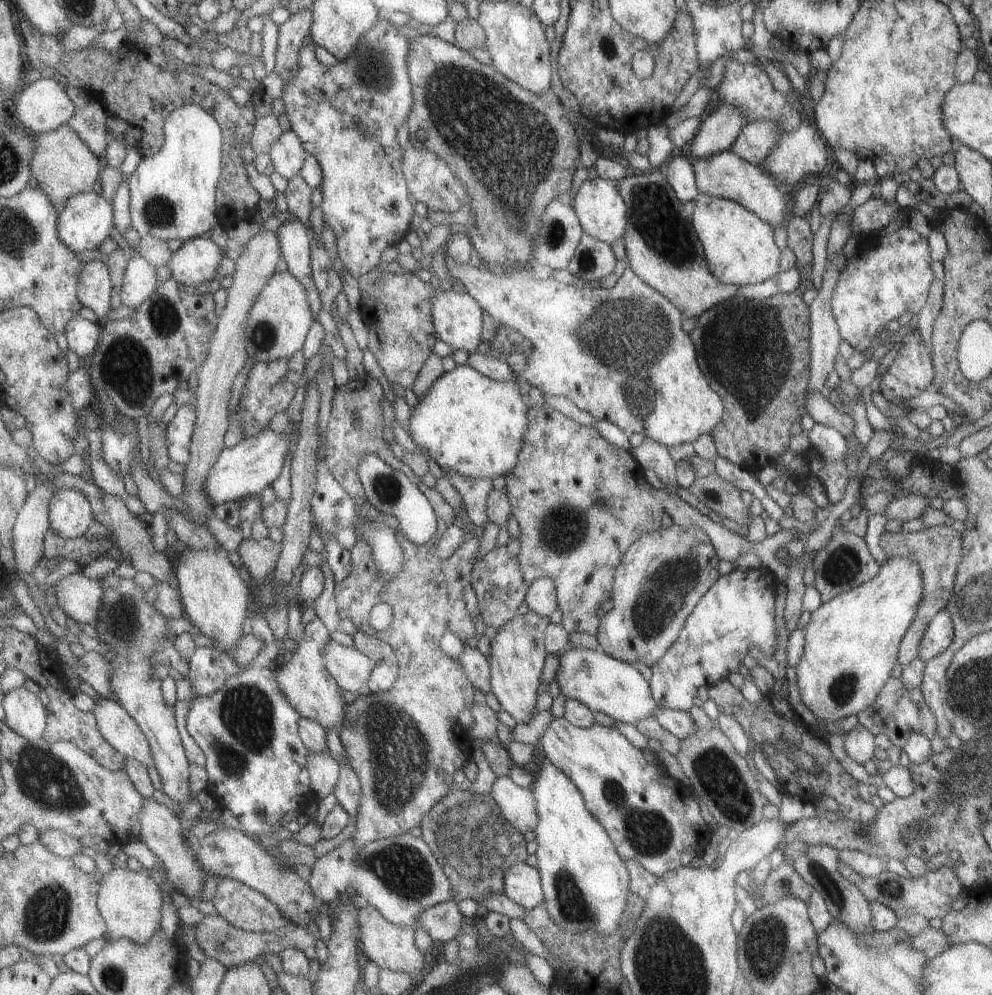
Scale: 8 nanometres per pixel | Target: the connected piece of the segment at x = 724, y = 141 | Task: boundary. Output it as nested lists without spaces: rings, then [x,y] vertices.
[[[720,104],[699,124],[697,134],[688,142],[689,159],[697,160],[728,150],[745,123],[743,112]]]

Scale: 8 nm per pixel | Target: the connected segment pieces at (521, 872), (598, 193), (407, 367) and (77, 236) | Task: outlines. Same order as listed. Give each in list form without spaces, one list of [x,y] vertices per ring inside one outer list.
[[[525,862],[512,865],[504,874],[502,894],[525,909],[539,905],[542,902],[540,871]]]
[[[599,177],[593,178],[593,180],[585,179],[575,191],[570,205],[577,216],[579,226],[586,235],[608,245],[614,240],[622,238],[627,210],[622,196],[617,192],[617,181]]]
[[[378,268],[357,278],[361,288],[360,316],[366,317],[369,328],[367,348],[376,357],[376,362],[390,384],[398,384],[403,389],[411,389],[423,365],[431,355],[438,341],[433,320],[433,286],[423,282],[414,272],[393,273]]]
[[[91,191],[77,194],[68,201],[65,210],[60,212],[57,228],[59,228],[61,242],[65,242],[65,246],[69,246],[76,253],[99,248],[116,227],[113,214],[115,214],[113,203],[109,202],[101,193]]]

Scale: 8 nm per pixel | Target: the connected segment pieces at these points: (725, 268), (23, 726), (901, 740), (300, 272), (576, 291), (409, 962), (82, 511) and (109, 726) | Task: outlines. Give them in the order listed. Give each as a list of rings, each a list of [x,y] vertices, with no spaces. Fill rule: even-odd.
[[[697,193],[693,199],[691,228],[695,231],[709,272],[723,284],[743,286],[778,274],[780,250],[773,243],[772,227],[753,212],[729,199]]]
[[[19,687],[9,691],[1,704],[6,711],[5,721],[11,730],[33,741],[44,736],[49,724],[48,707],[37,694]]]
[[[890,676],[887,682],[883,684],[875,700],[863,710],[856,712],[856,716],[857,722],[863,725],[863,728],[867,728],[873,736],[885,734],[890,740],[890,744],[900,749],[905,746],[912,732],[923,734],[929,740],[935,734],[935,717],[929,712],[927,706],[925,706],[925,701],[923,700],[919,687],[913,688],[913,690],[907,690],[907,688],[903,688],[901,679],[893,678],[893,676]]]
[[[292,214],[289,222],[281,224],[276,232],[277,238],[281,240],[281,250],[284,251],[288,271],[305,284],[313,311],[319,314],[322,300],[312,275],[311,238],[307,226]]]
[[[448,255],[446,263],[453,278],[464,285],[494,322],[513,328],[532,343],[530,356],[511,353],[502,358],[526,386],[535,386],[545,396],[563,396],[571,400],[579,410],[589,412],[594,420],[617,426],[627,438],[639,433],[663,446],[692,443],[720,421],[723,402],[709,388],[709,382],[697,366],[697,352],[689,336],[681,330],[679,310],[641,282],[629,267],[624,268],[611,288],[590,288],[589,285],[580,288],[561,283],[552,276],[534,279],[522,269],[509,274],[493,274],[480,265],[455,262]]]
[[[363,902],[360,903],[357,920],[363,952],[382,969],[411,972],[413,976],[417,976],[425,968],[425,962],[429,962],[428,954],[421,952],[415,944],[414,927],[397,926],[386,919],[380,910]]]
[[[58,489],[49,504],[50,530],[66,539],[85,536],[95,520],[92,502],[80,490]]]
[[[115,698],[94,701],[99,730],[101,734],[127,758],[135,758],[147,766],[155,765],[151,745],[135,719]]]

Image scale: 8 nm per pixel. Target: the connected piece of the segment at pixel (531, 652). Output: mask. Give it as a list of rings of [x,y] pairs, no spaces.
[[[528,611],[526,614],[511,617],[506,624],[497,629],[489,640],[489,686],[499,702],[500,710],[507,712],[516,724],[527,724],[534,715],[537,688],[546,652],[544,632],[548,618]]]

